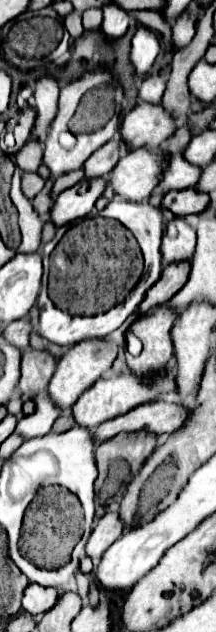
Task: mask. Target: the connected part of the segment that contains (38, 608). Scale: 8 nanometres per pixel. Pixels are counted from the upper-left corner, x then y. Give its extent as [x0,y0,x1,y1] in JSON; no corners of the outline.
[23,583,61,615]

